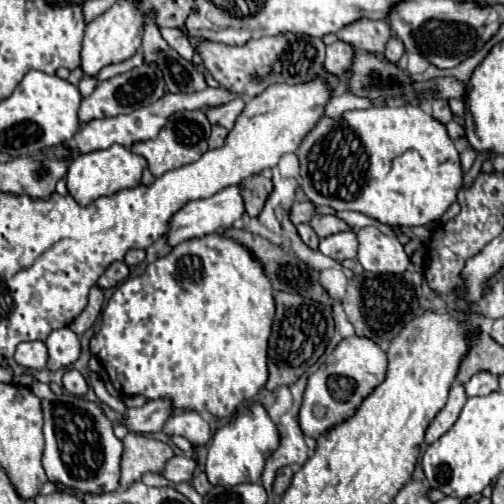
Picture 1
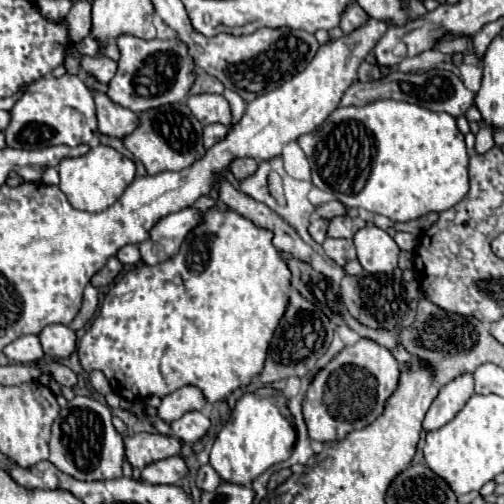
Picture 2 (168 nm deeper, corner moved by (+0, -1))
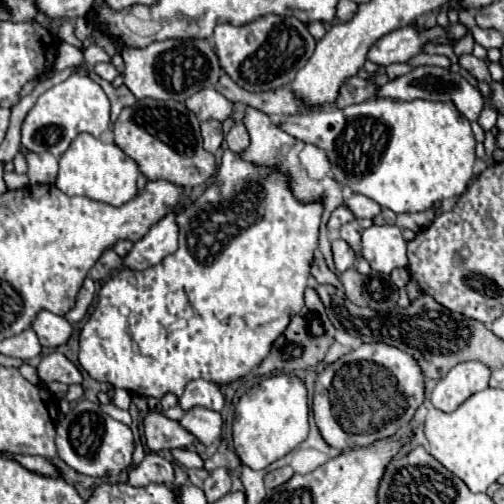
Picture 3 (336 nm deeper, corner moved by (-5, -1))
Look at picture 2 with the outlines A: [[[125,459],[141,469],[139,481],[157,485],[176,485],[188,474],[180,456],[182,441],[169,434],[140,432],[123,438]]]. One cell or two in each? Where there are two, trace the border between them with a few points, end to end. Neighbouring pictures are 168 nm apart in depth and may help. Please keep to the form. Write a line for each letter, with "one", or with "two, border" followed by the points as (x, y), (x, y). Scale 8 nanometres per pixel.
A: two, border (179, 455), (174, 454), (151, 461), (141, 469)

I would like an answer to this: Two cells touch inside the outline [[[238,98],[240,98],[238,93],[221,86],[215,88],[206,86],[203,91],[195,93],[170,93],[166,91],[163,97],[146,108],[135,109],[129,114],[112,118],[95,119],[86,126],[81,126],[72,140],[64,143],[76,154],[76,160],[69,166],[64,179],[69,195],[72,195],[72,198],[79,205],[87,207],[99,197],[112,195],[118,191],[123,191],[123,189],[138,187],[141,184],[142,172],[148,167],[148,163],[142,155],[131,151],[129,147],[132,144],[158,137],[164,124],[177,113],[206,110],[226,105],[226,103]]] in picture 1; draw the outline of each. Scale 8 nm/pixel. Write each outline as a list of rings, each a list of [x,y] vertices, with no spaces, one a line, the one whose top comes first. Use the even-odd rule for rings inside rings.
[[[206,86],[206,89],[203,89],[203,91],[197,91],[195,93],[170,93],[166,91],[163,97],[146,106],[146,108],[135,109],[129,114],[121,116],[90,121],[86,126],[81,126],[76,135],[72,137],[72,140],[65,142],[64,145],[70,150],[73,150],[76,155],[108,149],[108,147],[114,144],[129,148],[134,143],[149,141],[158,137],[164,124],[177,113],[206,110],[220,105],[226,105],[226,103],[230,103],[230,101],[238,98],[240,98],[238,93],[234,93],[226,89],[226,87],[221,86],[215,88]]]
[[[111,145],[108,149],[102,149],[91,153],[77,154],[76,160],[69,166],[68,173],[64,179],[68,187],[69,195],[82,207],[93,204],[99,197],[112,195],[133,189],[140,185],[142,172],[148,167],[148,163],[142,155],[133,153],[130,148],[123,145]]]

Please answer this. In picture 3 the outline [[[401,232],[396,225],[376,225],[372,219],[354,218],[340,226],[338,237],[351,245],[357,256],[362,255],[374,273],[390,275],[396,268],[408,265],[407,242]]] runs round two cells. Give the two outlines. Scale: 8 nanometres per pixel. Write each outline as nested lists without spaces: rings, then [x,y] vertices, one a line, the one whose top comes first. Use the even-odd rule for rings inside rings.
[[[354,218],[346,224],[343,224],[343,226],[340,226],[338,237],[351,245],[352,250],[359,256],[362,248],[362,232],[374,225],[375,223],[372,219]]]
[[[374,225],[362,232],[360,255],[374,273],[390,275],[396,268],[407,267],[407,242],[396,225]]]

